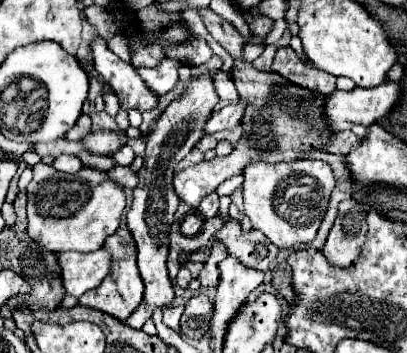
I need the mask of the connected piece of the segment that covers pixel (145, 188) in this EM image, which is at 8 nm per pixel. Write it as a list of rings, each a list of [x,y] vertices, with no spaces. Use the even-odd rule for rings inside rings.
[[[213,72],[197,76],[193,82],[189,82],[183,94],[165,108],[165,112],[157,118],[157,124],[147,138],[147,154],[139,170],[139,186],[133,190],[133,204],[127,212],[127,228],[131,230],[137,244],[137,266],[145,284],[145,296],[141,306],[125,322],[135,330],[139,330],[153,316],[155,308],[165,308],[175,298],[167,270],[169,230],[179,206],[179,198],[175,198],[175,192],[171,190],[171,178],[175,174],[173,168],[205,136],[205,124],[217,102],[219,96],[213,86]]]

